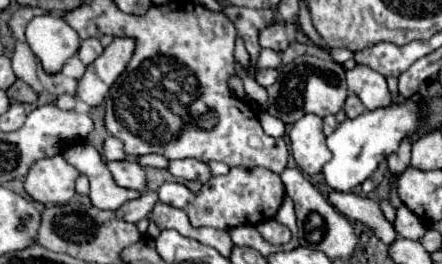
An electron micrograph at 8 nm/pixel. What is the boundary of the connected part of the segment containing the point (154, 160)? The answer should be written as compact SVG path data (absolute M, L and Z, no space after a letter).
M141 155L137 157L137 163L141 167L167 167L169 159L165 159L163 155Z

